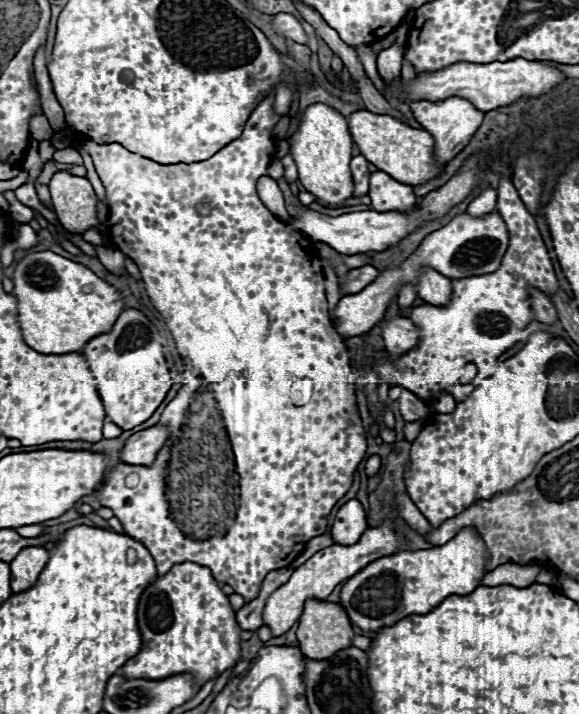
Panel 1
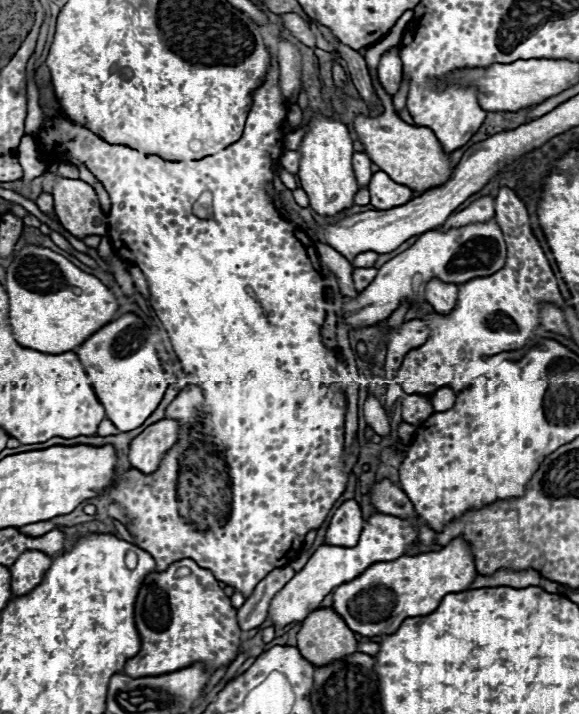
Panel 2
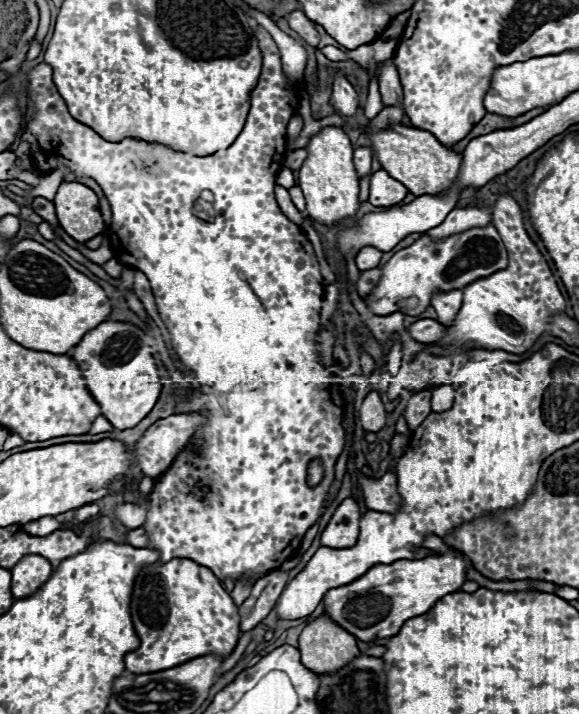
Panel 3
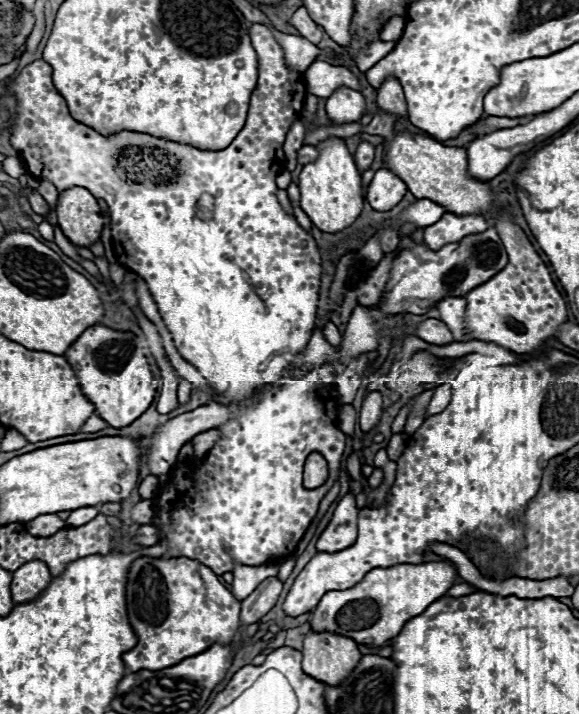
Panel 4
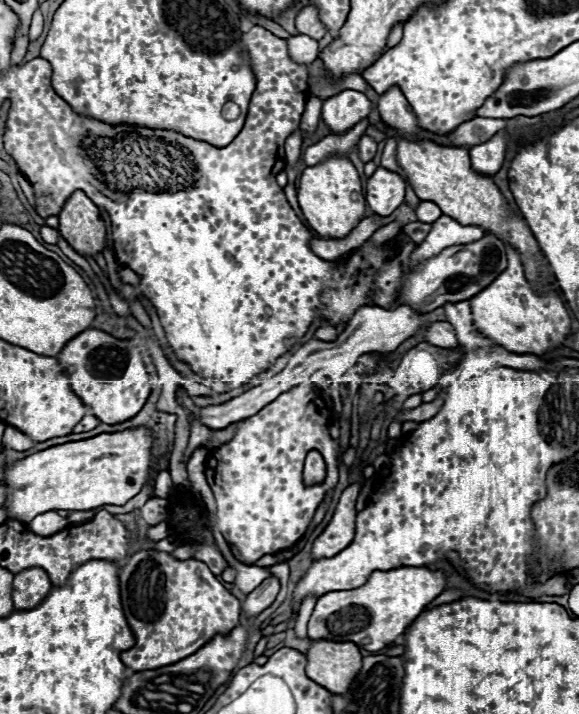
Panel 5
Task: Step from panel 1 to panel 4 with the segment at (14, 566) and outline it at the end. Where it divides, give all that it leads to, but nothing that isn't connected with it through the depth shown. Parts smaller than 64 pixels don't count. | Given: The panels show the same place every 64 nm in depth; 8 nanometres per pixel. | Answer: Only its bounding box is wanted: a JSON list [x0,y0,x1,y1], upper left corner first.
[12,560,52,604]

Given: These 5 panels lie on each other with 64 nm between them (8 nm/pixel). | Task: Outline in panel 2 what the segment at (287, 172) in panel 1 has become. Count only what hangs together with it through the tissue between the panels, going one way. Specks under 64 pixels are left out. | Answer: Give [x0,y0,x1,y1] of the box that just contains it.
[280,150,300,174]

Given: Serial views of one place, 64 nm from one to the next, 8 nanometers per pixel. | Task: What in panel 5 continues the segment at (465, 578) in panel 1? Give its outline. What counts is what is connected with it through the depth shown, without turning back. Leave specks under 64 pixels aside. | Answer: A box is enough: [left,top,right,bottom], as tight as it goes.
[308,568,446,652]

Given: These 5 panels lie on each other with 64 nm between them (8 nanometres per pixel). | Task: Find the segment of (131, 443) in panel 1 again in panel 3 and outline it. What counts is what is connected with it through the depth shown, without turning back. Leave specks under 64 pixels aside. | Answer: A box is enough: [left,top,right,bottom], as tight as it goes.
[134,414,202,478]

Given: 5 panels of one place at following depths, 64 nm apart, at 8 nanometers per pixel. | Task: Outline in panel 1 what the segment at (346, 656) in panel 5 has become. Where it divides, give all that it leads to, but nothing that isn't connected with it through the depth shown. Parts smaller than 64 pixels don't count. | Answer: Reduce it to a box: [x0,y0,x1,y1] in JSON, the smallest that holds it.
[296,598,354,660]

